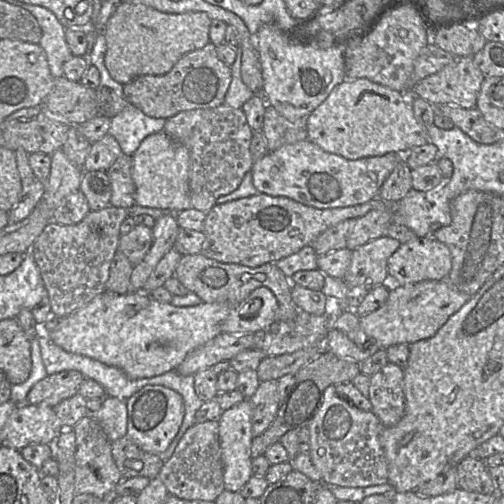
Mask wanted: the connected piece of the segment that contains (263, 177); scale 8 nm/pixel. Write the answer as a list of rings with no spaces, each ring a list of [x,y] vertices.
[[[309,139],[269,152],[251,169],[254,187],[262,194],[290,198],[316,209],[346,208],[378,198],[379,190],[394,170],[402,154],[347,160],[327,153]]]

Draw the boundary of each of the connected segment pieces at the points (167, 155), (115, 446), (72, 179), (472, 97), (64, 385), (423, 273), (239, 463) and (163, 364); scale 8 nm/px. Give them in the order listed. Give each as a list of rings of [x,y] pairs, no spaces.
[[[164,132],[147,136],[132,157],[132,180],[135,185],[135,205],[179,213],[191,209],[189,194],[190,154],[188,149]]]
[[[128,436],[119,438],[111,444],[114,462],[124,478],[157,477],[164,461],[160,454],[153,454],[142,450]]]
[[[62,148],[49,154],[51,167],[46,180],[43,200],[54,211],[67,195],[80,191],[83,169],[73,165]]]
[[[462,56],[418,81],[410,94],[431,105],[473,109],[476,108],[477,95],[484,78],[473,57]]]
[[[67,370],[39,380],[27,394],[26,403],[55,406],[78,393],[85,377],[78,371]]]
[[[417,237],[401,244],[388,259],[388,282],[406,286],[428,280],[445,280],[451,267],[451,253],[446,245],[433,237]]]
[[[244,400],[224,410],[218,419],[225,489],[239,492],[253,475],[252,405]]]
[[[105,290],[83,307],[55,320],[55,325],[46,330],[46,335],[64,350],[117,367],[131,379],[151,378],[175,370],[190,352],[221,334],[221,325],[231,308],[232,304],[218,302],[174,306],[159,302],[144,292],[118,294]]]

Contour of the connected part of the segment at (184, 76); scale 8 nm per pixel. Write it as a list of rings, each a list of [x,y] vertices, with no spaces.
[[[211,42],[182,56],[164,75],[141,75],[123,85],[123,96],[145,115],[168,119],[188,110],[209,109],[224,103],[231,82],[231,69],[220,61]]]

